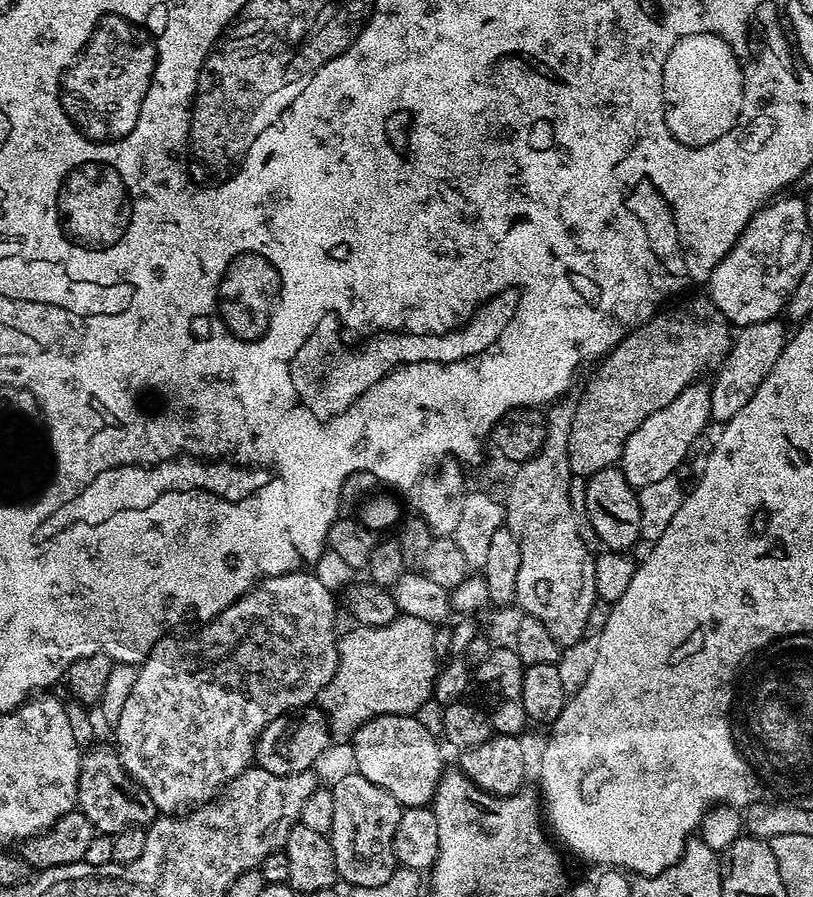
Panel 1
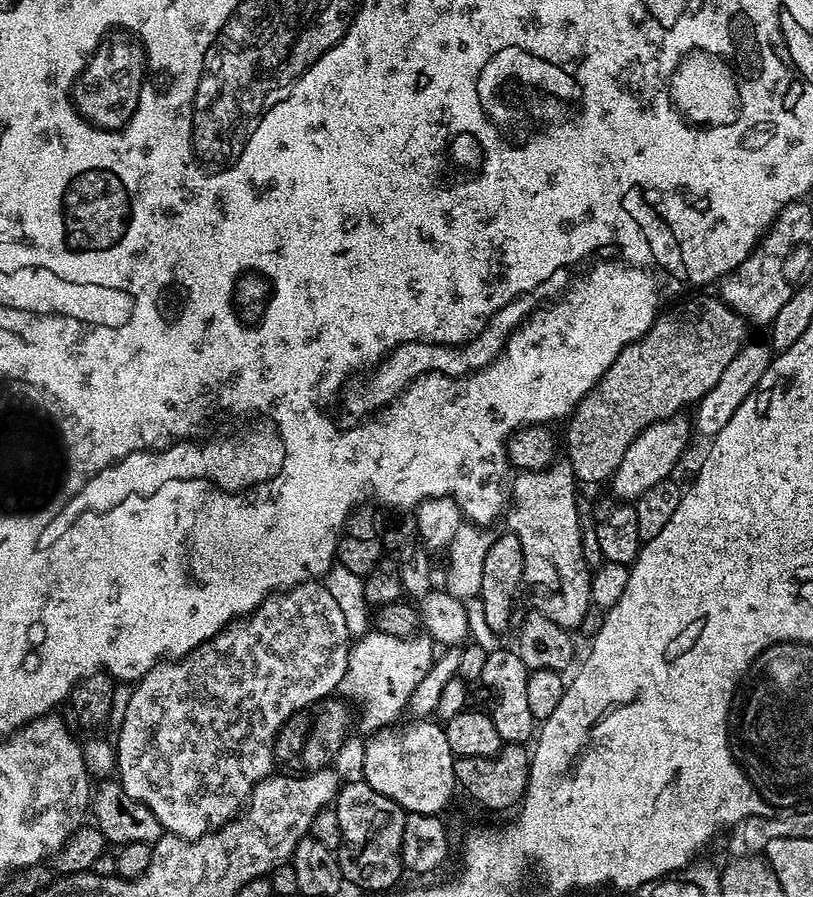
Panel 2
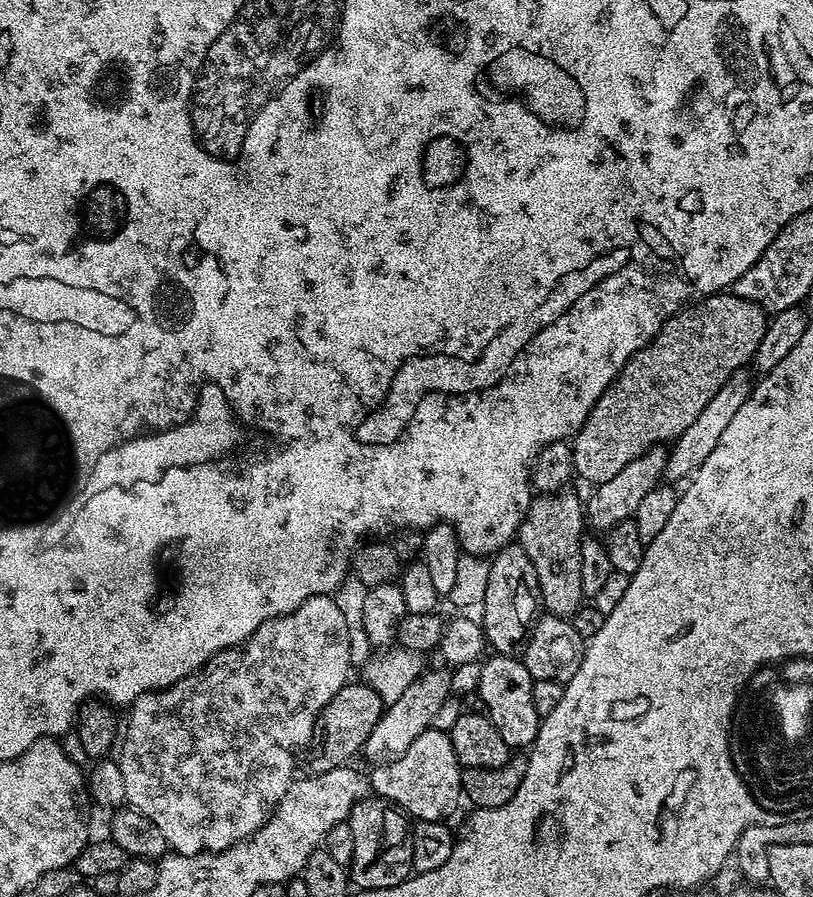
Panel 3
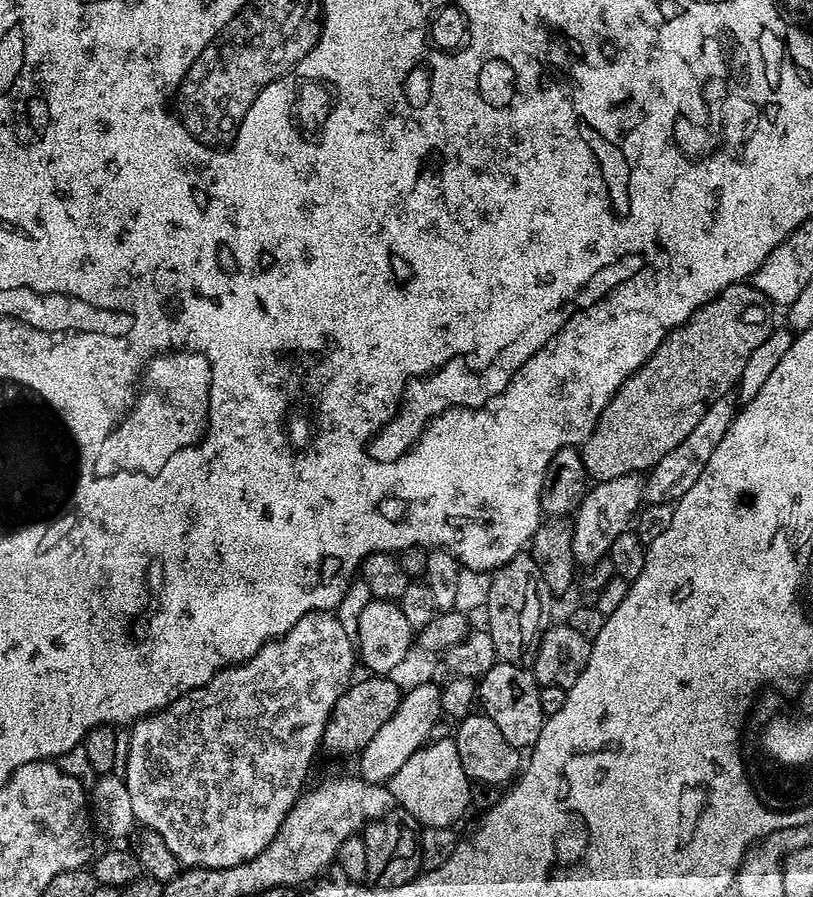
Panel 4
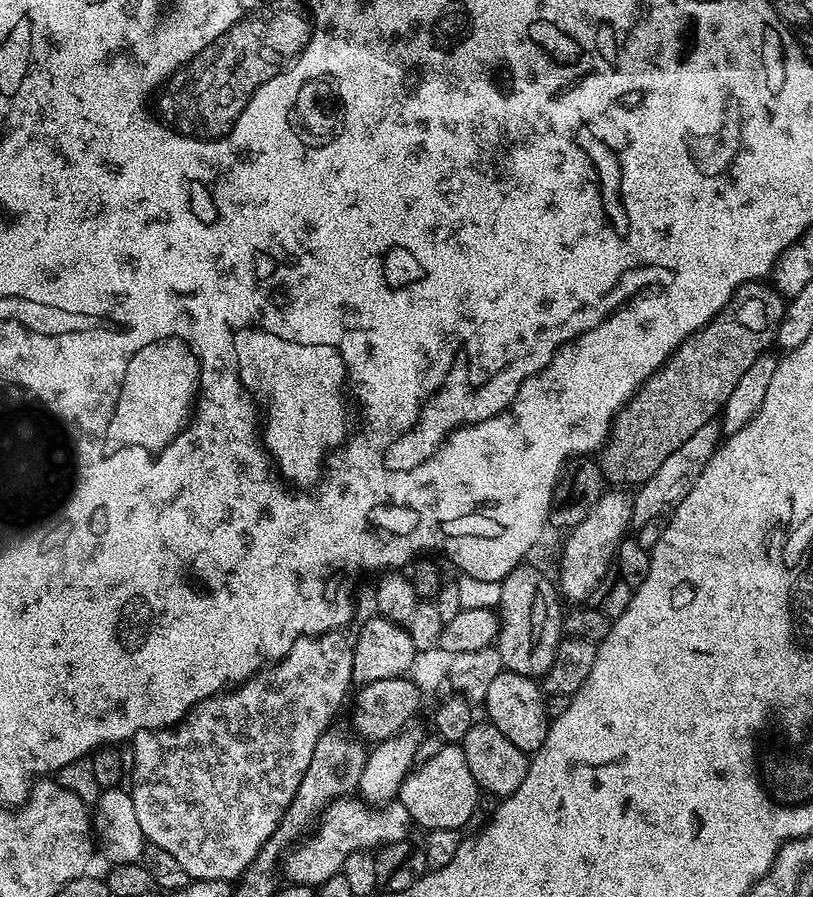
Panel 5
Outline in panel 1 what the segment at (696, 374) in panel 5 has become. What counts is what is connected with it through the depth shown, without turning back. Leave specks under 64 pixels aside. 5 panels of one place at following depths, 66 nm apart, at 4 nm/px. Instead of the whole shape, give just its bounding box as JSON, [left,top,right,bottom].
[568,300,734,478]

